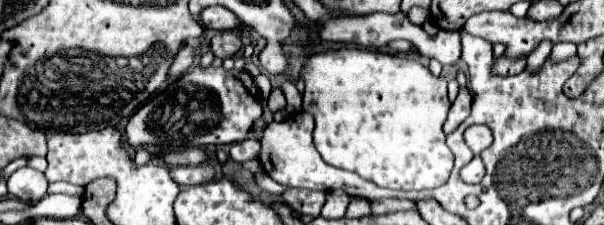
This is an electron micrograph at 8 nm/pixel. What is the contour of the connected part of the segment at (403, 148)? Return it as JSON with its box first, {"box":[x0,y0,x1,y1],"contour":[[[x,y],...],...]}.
{"box":[302,46,454,190],"contour":[[[342,46],[310,56],[304,62],[302,76],[306,82],[302,110],[316,118],[314,144],[324,162],[356,172],[362,178],[392,190],[426,190],[448,182],[454,158],[442,132],[442,124],[450,110],[446,80],[442,76],[434,76],[414,58],[360,46]]]}

